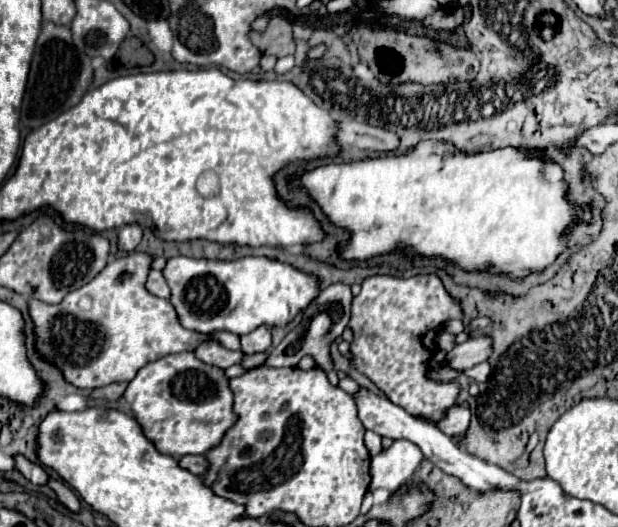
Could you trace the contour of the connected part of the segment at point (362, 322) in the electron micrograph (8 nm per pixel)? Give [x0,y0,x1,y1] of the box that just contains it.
[349,274,463,420]

